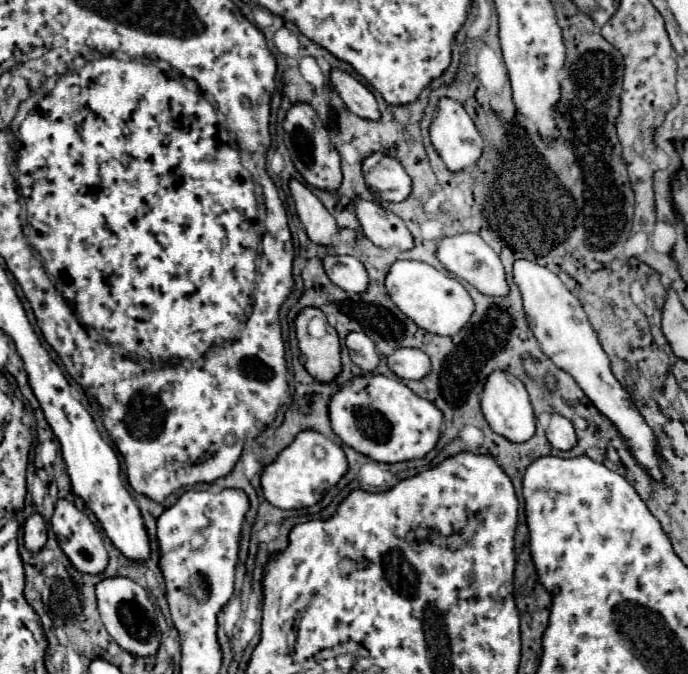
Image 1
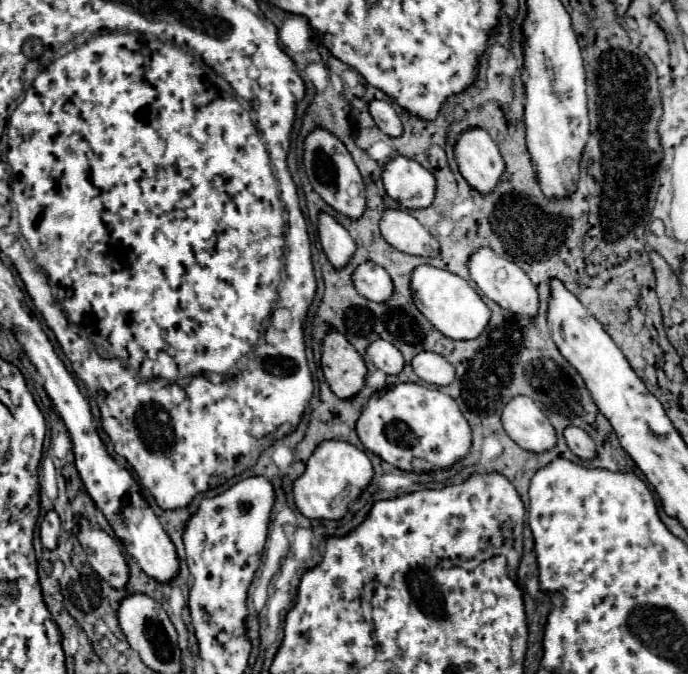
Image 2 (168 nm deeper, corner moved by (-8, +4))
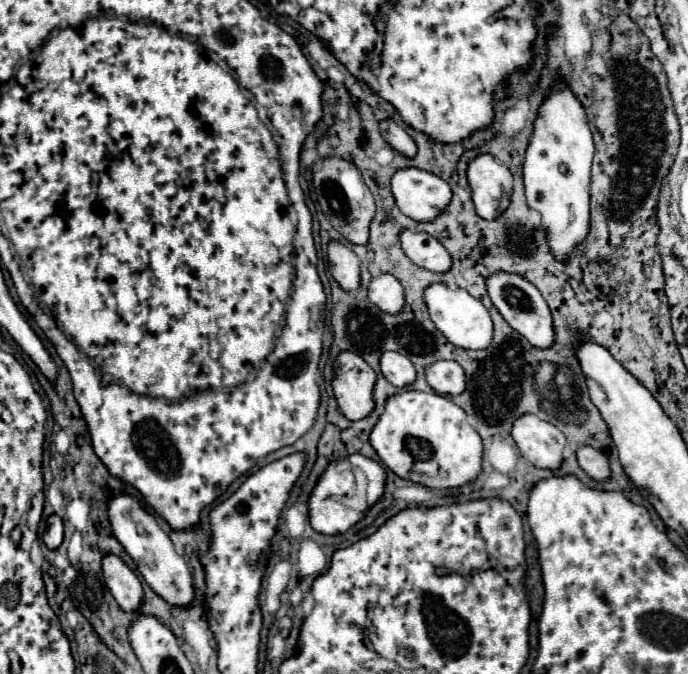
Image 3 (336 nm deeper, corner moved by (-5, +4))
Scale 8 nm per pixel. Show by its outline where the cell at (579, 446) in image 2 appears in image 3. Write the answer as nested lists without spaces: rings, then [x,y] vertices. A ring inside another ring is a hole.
[[[579,446],[577,448],[577,460],[579,460],[579,466],[593,480],[607,480],[607,476],[611,474],[607,458],[603,458],[601,450],[595,450],[593,446]]]

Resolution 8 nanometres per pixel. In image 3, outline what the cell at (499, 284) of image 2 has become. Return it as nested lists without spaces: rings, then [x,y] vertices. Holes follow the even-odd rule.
[[[495,272],[487,276],[485,284],[487,284],[487,292],[493,306],[509,322],[511,328],[523,334],[535,348],[549,348],[553,344],[553,322],[551,322],[549,306],[543,300],[541,292],[529,280],[511,272]]]

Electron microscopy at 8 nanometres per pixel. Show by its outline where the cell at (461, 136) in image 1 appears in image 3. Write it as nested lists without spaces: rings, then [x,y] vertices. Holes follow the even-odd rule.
[[[479,154],[469,162],[467,180],[479,216],[491,220],[507,208],[513,190],[513,176],[509,168],[499,164],[491,154]]]

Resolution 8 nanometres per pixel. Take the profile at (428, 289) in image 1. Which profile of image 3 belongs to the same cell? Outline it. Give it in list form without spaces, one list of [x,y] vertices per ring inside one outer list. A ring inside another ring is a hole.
[[[429,284],[423,290],[423,300],[427,304],[433,324],[451,344],[455,344],[459,348],[467,348],[467,350],[487,348],[487,344],[491,342],[491,336],[493,336],[491,316],[487,312],[487,308],[477,298],[473,298],[467,290],[463,290],[459,286],[449,288],[447,284]]]

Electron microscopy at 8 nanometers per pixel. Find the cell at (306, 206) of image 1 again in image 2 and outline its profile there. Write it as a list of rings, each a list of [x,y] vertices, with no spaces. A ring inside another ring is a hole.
[[[320,214],[318,220],[320,244],[334,268],[344,268],[356,252],[356,244],[352,236],[328,214]]]

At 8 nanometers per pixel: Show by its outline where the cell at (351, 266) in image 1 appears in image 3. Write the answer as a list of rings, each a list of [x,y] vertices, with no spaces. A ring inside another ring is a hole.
[[[381,274],[371,278],[367,286],[367,296],[369,296],[369,302],[373,302],[379,310],[389,314],[397,314],[405,302],[403,288],[399,280],[391,274]]]

